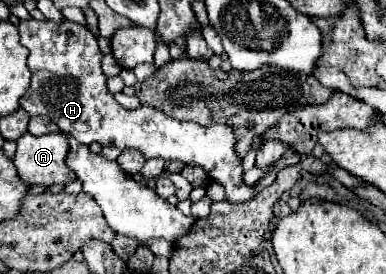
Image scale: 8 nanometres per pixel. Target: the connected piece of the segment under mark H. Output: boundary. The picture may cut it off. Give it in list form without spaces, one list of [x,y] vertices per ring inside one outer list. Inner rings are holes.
[[[63,19],[61,23],[55,21],[21,21],[19,23],[19,33],[21,33],[21,43],[29,49],[29,59],[27,65],[33,73],[31,77],[31,87],[27,89],[27,93],[19,99],[21,107],[29,113],[29,115],[39,115],[39,117],[47,117],[51,119],[61,131],[69,131],[71,137],[75,137],[79,143],[99,143],[99,145],[111,145],[117,149],[125,149],[125,147],[133,147],[137,151],[141,151],[147,159],[151,157],[161,157],[165,161],[179,161],[185,165],[197,165],[203,167],[207,177],[215,183],[221,183],[225,189],[225,199],[231,203],[243,203],[253,199],[255,185],[247,185],[243,181],[243,165],[241,159],[237,157],[237,135],[233,135],[233,127],[225,127],[225,123],[211,123],[209,127],[201,127],[197,123],[185,123],[185,121],[177,121],[177,119],[169,119],[167,115],[163,115],[161,111],[157,111],[155,107],[137,107],[137,111],[129,111],[125,107],[121,107],[113,93],[109,93],[105,81],[107,77],[103,75],[101,69],[101,49],[97,45],[97,39],[91,35],[91,31],[79,23],[71,23],[67,19]]]

